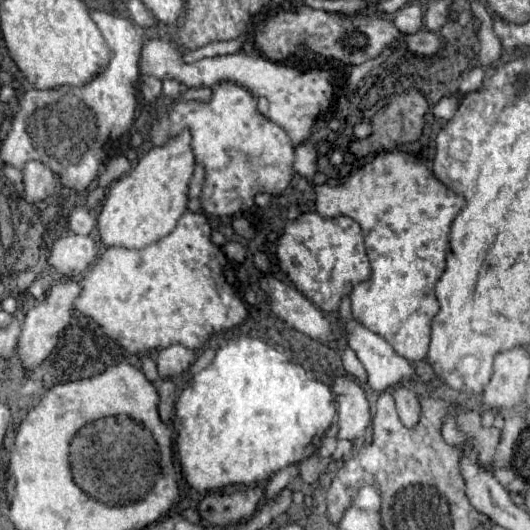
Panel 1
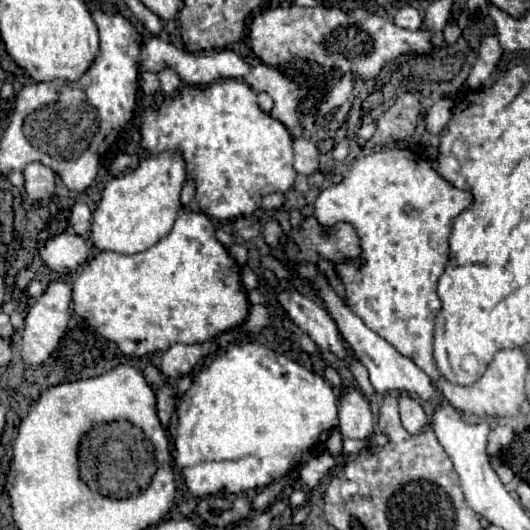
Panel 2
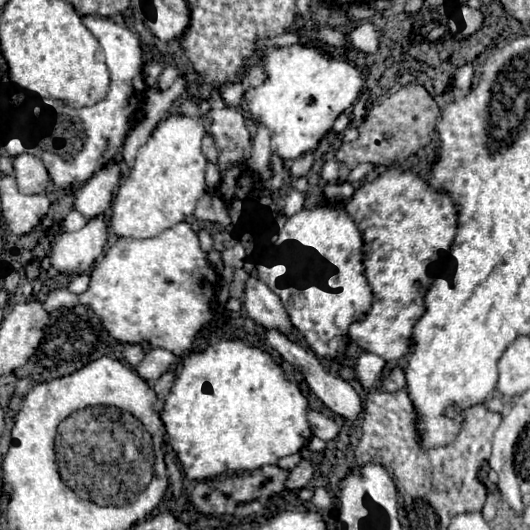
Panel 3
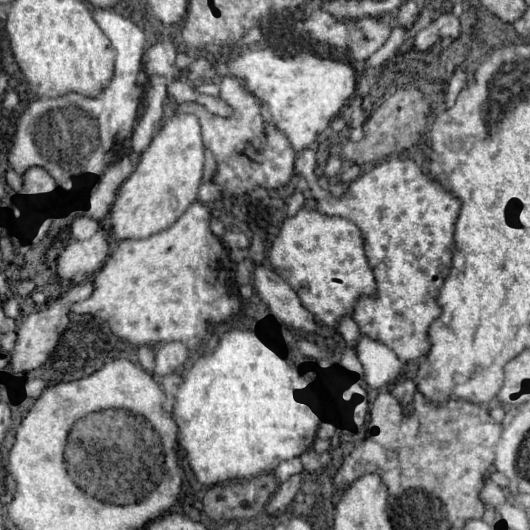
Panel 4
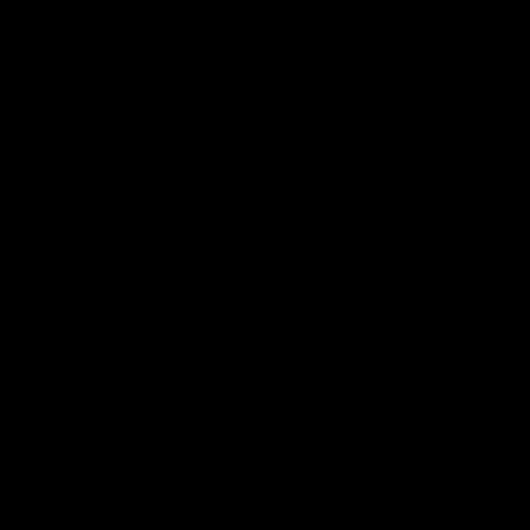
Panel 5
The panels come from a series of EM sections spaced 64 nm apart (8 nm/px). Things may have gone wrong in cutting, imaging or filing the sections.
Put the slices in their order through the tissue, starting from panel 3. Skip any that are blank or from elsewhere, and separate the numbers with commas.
3, 4, 1, 2

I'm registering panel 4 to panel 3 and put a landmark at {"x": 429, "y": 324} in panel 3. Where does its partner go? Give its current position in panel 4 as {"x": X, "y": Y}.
{"x": 438, "y": 327}

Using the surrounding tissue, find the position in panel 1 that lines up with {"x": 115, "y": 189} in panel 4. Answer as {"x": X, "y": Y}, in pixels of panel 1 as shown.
{"x": 110, "y": 190}

